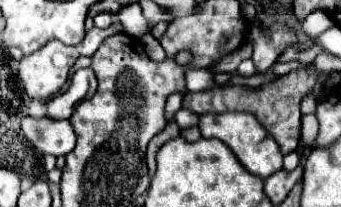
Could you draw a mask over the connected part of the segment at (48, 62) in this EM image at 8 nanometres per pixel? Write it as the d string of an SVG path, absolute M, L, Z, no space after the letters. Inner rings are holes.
M113 22L109 28L103 28L103 30L101 30L101 28L91 28L91 30L85 34L85 38L83 38L77 46L65 46L63 42L53 40L53 42L45 44L41 50L37 50L37 52L25 56L25 58L19 62L19 80L21 80L21 84L25 92L27 92L27 96L33 98L33 100L47 100L47 98L51 98L51 96L53 96L55 92L59 92L61 86L67 82L69 70L73 68L73 64L77 62L77 58L81 58L81 56L91 56L91 54L99 48L99 44L101 44L107 36L113 36L113 34L123 34L123 26L119 26L119 22Z

